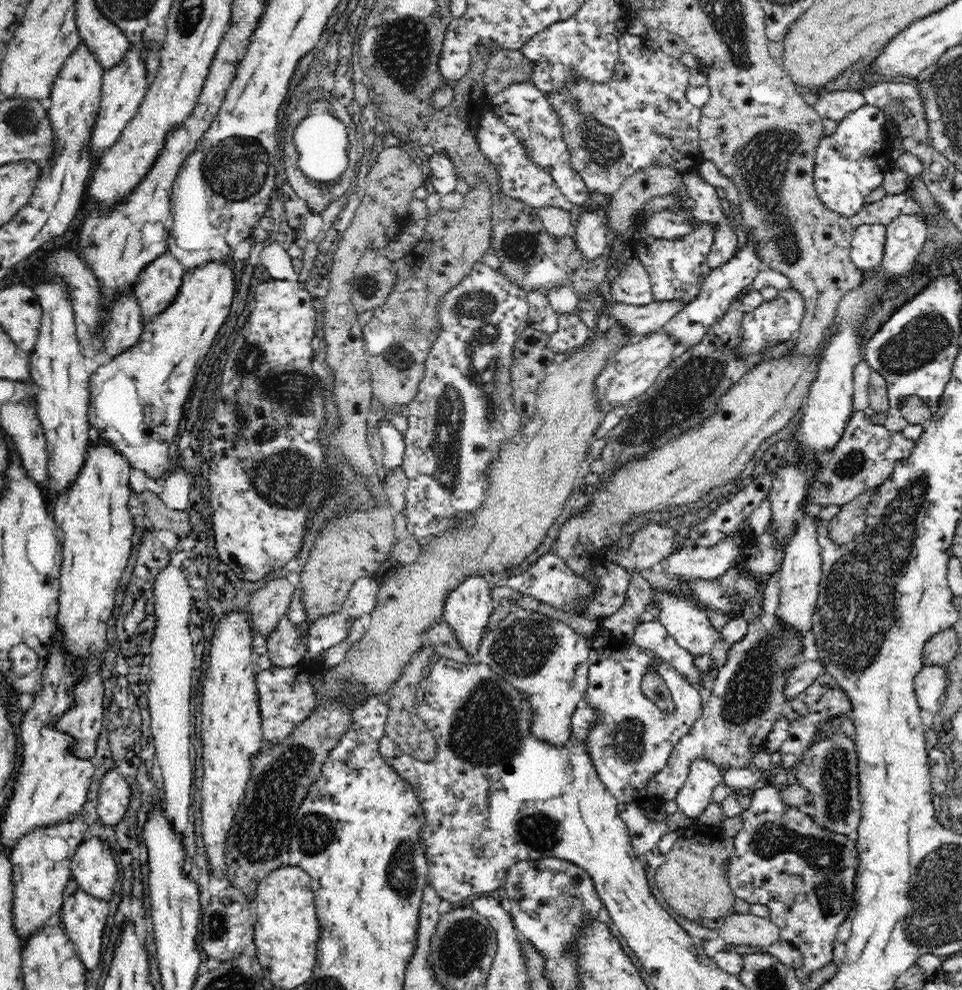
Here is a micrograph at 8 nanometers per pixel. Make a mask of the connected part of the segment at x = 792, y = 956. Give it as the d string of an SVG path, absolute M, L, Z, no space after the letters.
M775 942L774 944L768 946L750 946L750 945L738 945L738 944L728 944L722 951L733 952L736 954L747 955L754 953L764 953L766 955L772 955L776 960L779 960L784 967L789 970L790 968L802 969L803 968L803 956L800 954L800 951L790 943L786 942Z

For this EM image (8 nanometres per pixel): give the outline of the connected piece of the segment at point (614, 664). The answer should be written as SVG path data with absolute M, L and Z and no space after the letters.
M606 630L595 634L590 647L589 683L582 704L596 713L596 720L588 726L584 746L596 776L617 801L619 818L627 827L633 852L639 857L653 850L669 829L666 822L646 819L645 813L655 804L654 797L648 793L647 781L664 768L674 745L696 726L703 712L700 691L682 679L671 664L662 661L657 672L670 687L676 705L673 715L664 717L664 713L640 693L641 676L653 658L652 651Z

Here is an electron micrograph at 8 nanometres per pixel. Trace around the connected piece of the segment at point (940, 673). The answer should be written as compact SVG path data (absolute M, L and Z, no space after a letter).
M922 667L915 678L915 695L922 710L936 712L940 696L944 695L946 675L943 667Z

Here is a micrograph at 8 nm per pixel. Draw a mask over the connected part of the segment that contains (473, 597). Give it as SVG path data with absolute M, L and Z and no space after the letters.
M470 577L462 586L456 588L456 592L452 592L444 609L444 623L452 629L452 634L456 637L458 645L466 651L469 660L474 664L478 664L477 656L480 645L495 609L496 604L491 596L490 588L482 580L482 577Z

